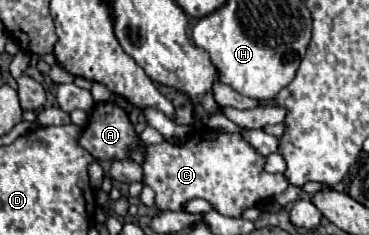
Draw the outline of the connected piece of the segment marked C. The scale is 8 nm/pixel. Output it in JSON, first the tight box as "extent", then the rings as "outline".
{"extent":[143,128,289,218],"outline":[[[201,128],[195,130],[187,142],[183,144],[169,144],[161,142],[155,146],[145,148],[143,152],[143,180],[155,190],[155,204],[159,212],[167,210],[181,210],[181,206],[187,200],[193,198],[203,198],[213,204],[213,208],[223,214],[223,216],[235,216],[239,218],[241,210],[255,206],[259,200],[273,198],[281,194],[289,184],[283,174],[269,174],[265,172],[265,156],[257,154],[239,134],[229,134],[229,132],[215,132],[211,128]]]}

